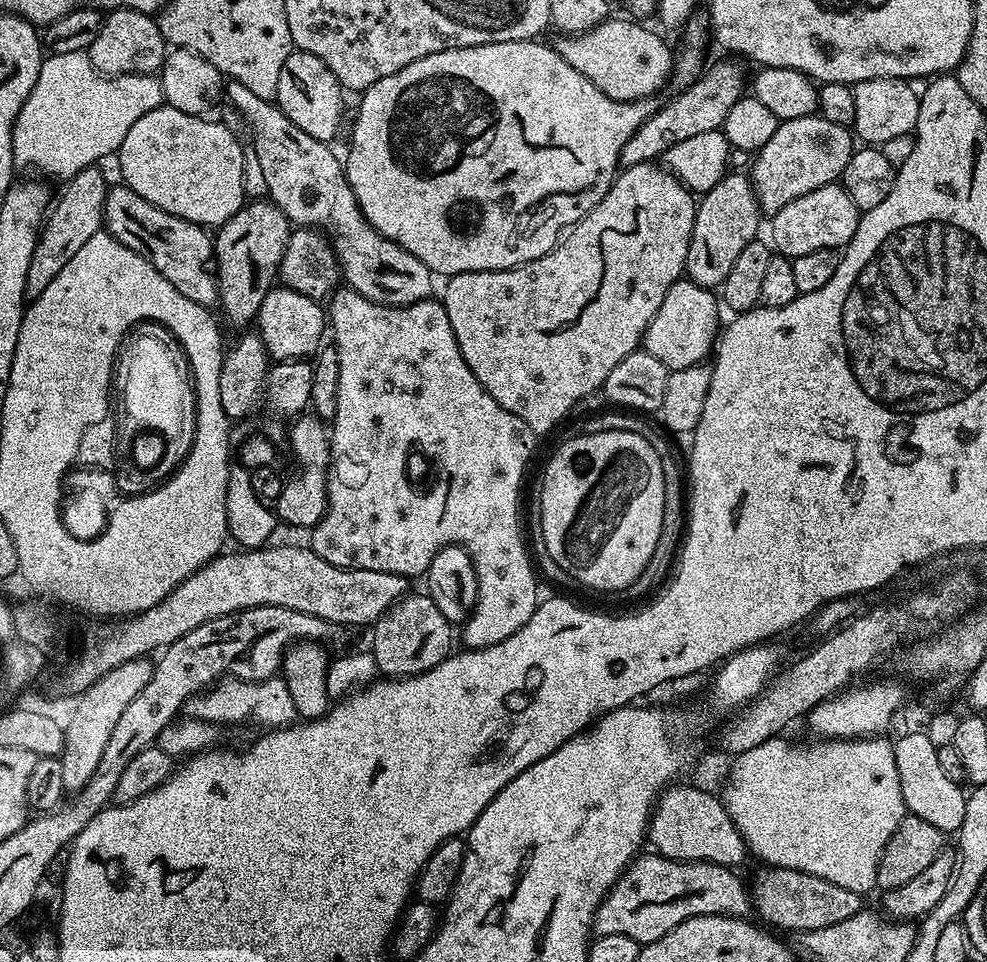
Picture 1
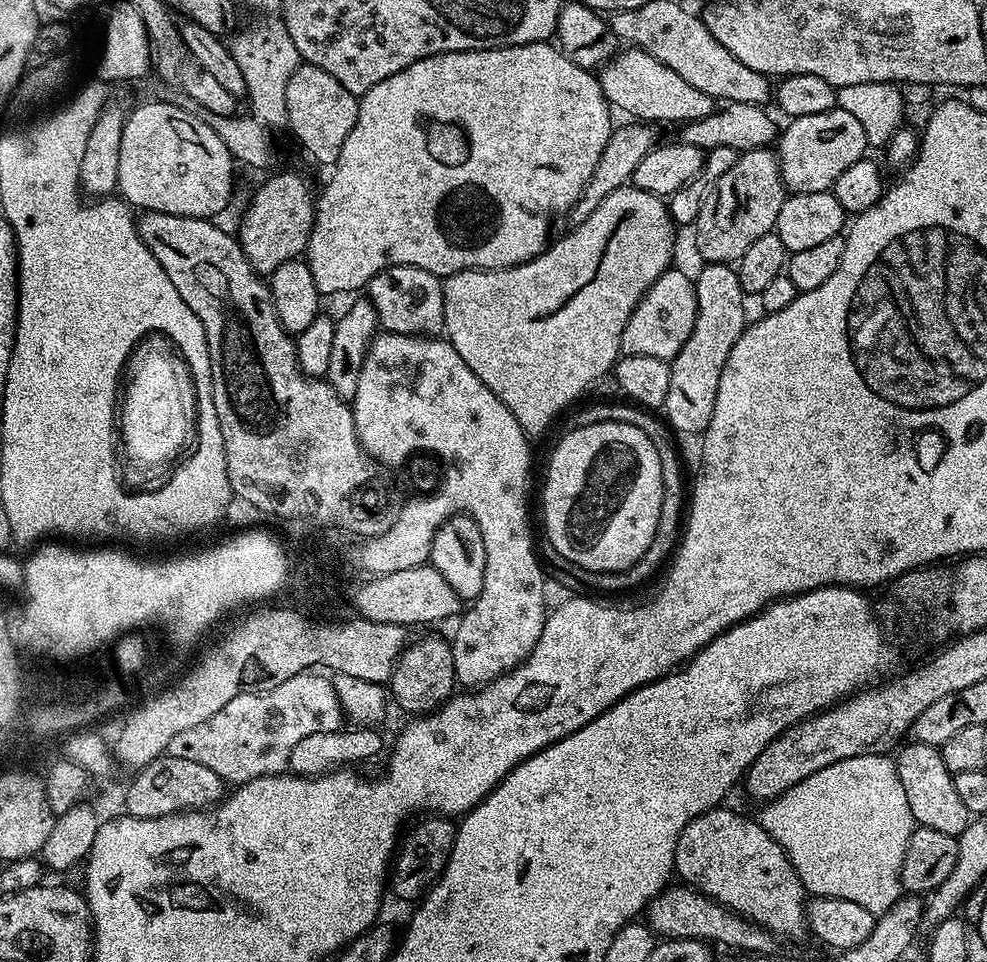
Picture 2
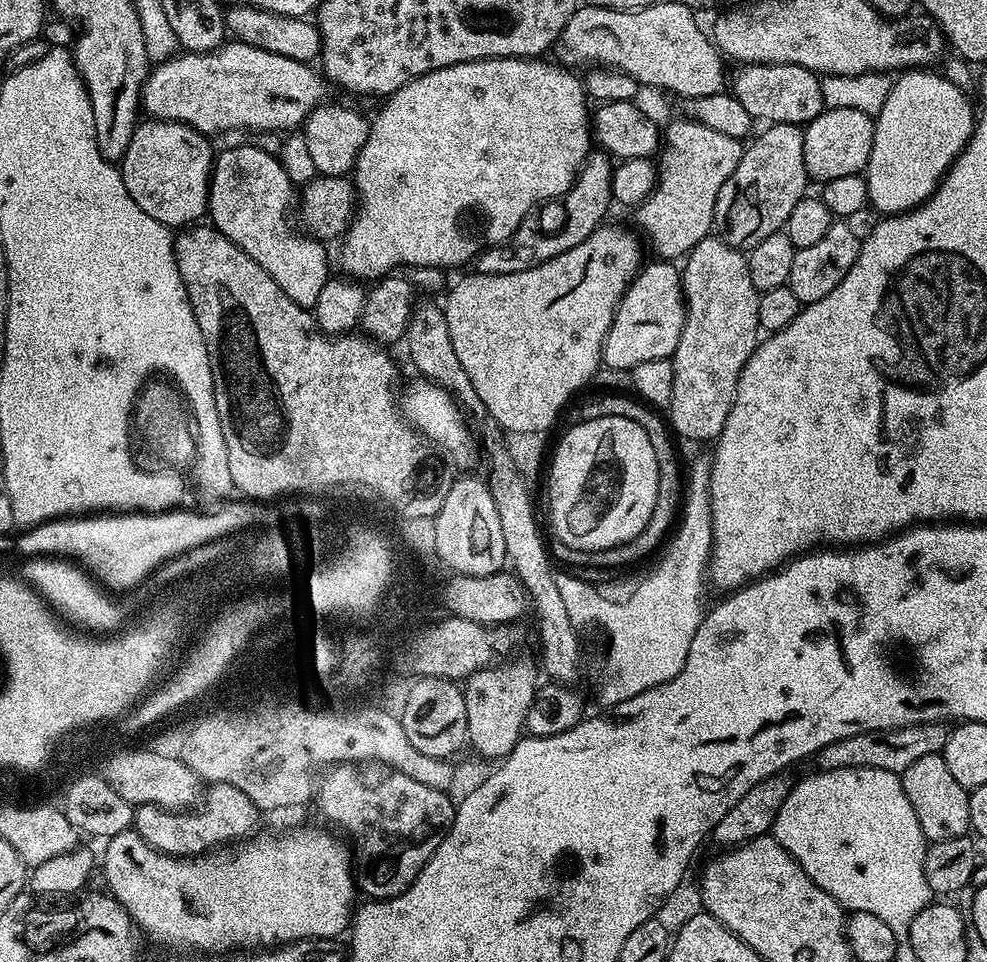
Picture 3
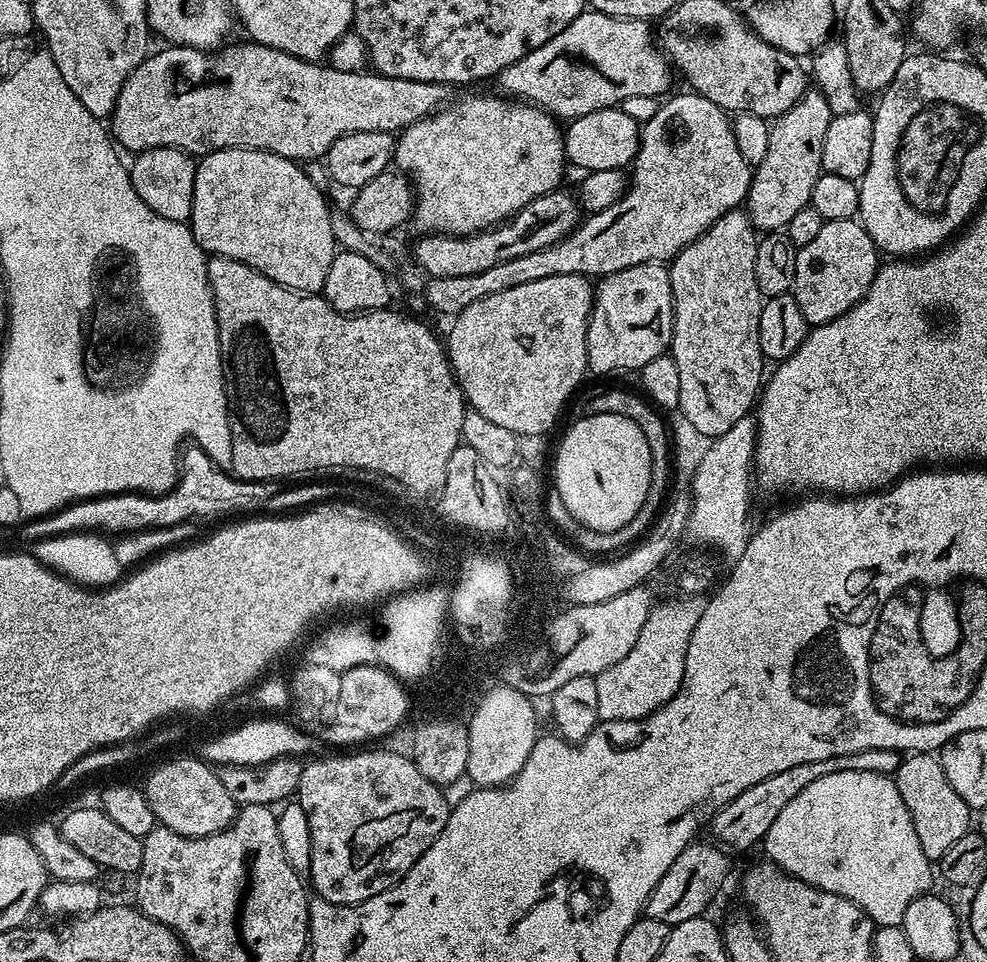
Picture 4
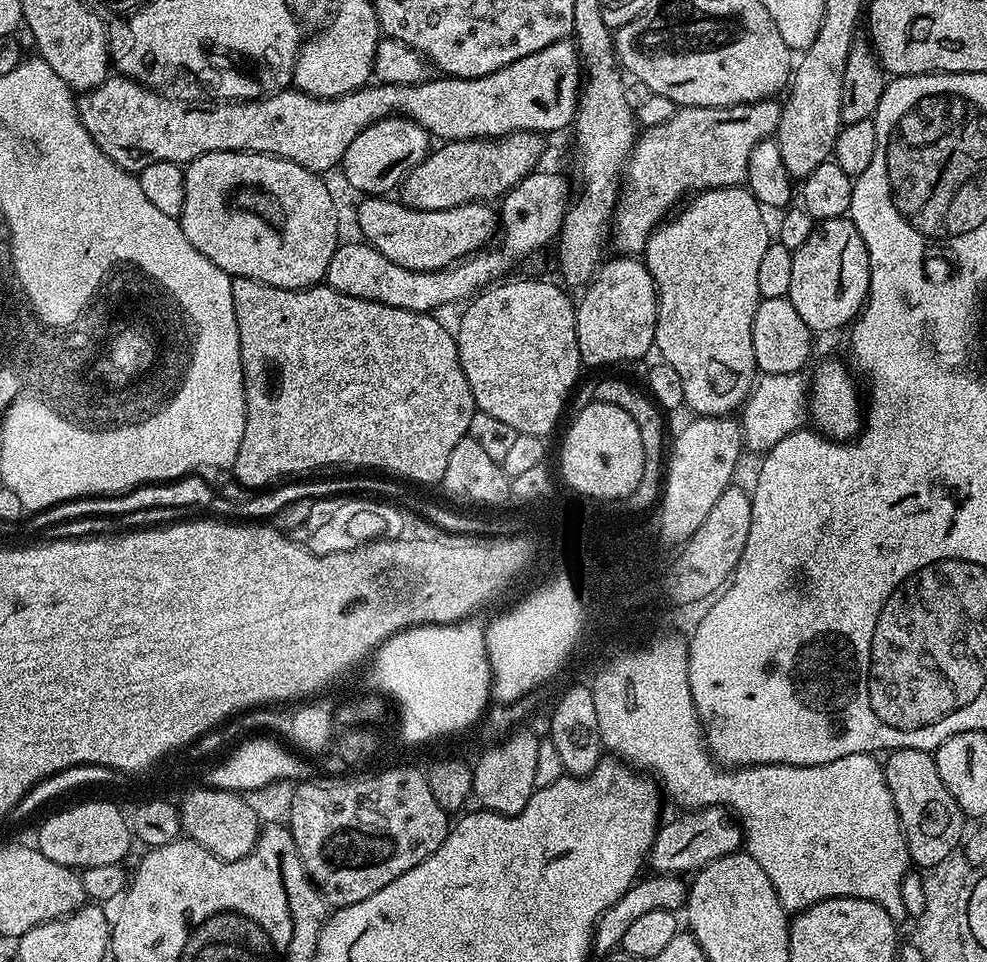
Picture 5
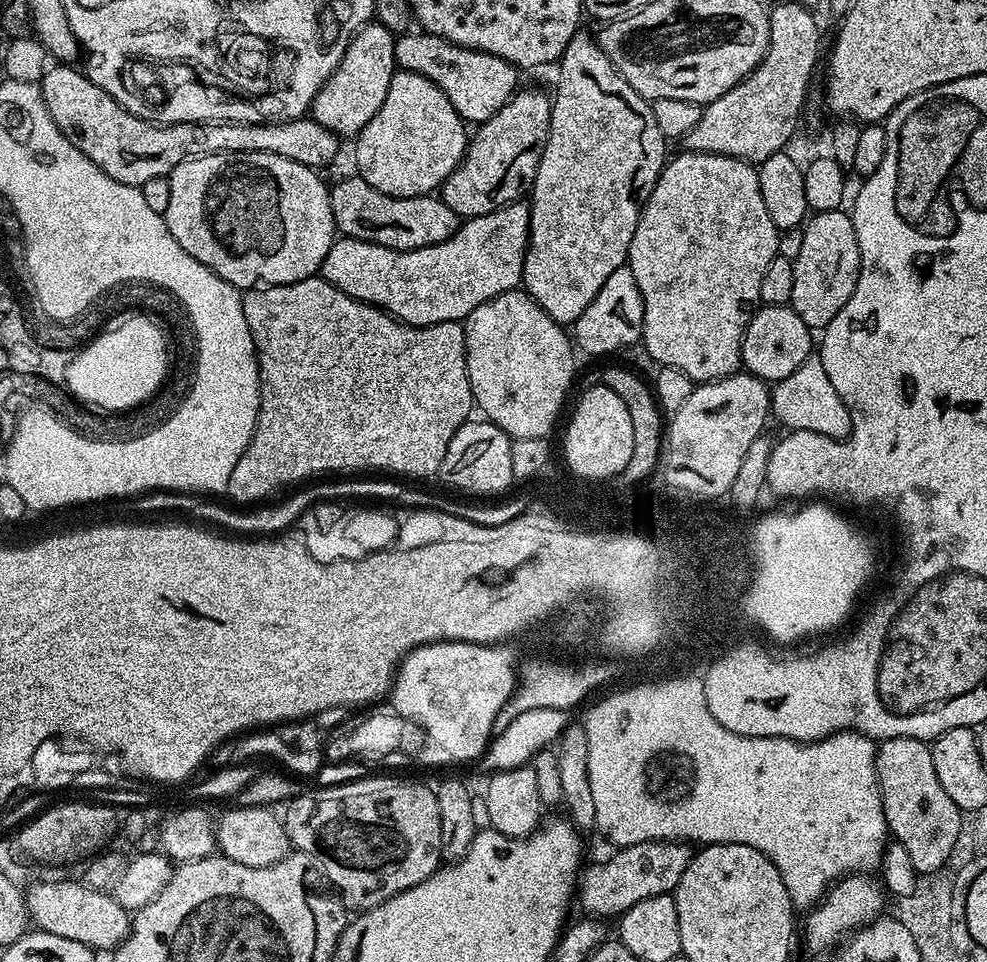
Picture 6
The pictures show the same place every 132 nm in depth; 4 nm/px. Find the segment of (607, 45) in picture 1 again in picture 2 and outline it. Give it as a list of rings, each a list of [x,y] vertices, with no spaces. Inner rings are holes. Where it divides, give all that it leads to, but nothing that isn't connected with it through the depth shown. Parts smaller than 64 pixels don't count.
[[[628,46],[618,51],[599,69],[598,79],[600,88],[604,92],[604,98],[613,109],[619,110],[621,108],[622,111],[632,115],[629,117],[639,118],[644,122],[661,120],[664,124],[680,126],[687,121],[702,120],[714,111],[714,101],[711,96],[702,94],[702,90],[694,90],[694,86],[690,86],[690,82],[686,82],[686,78],[674,74],[674,70],[670,70],[670,66],[658,62],[658,58],[646,54],[640,48]]]

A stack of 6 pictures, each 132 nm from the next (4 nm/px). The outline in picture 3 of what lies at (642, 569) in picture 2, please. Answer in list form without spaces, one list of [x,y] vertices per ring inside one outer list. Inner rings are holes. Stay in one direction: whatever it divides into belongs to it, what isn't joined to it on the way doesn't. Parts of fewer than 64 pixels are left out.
[[[631,395],[628,396],[600,396],[597,400],[582,405],[577,410],[575,419],[582,421],[603,416],[621,416],[630,418],[630,422],[638,422],[638,426],[642,426],[642,430],[646,430],[646,434],[650,434],[650,442],[654,446],[654,454],[658,458],[658,498],[654,502],[654,514],[650,514],[650,522],[646,522],[646,530],[642,530],[642,534],[638,534],[638,538],[634,538],[622,546],[614,546],[610,550],[598,550],[597,552],[574,550],[570,546],[566,546],[566,542],[553,539],[550,544],[551,559],[557,565],[560,563],[561,569],[572,574],[587,574],[586,572],[591,568],[596,572],[616,572],[619,568],[634,567],[639,560],[646,559],[660,543],[663,545],[669,539],[682,508],[682,468],[680,472],[680,464],[676,461],[676,448],[672,445],[673,433],[659,411],[653,410],[649,405]],[[660,416],[662,421],[660,421]]]

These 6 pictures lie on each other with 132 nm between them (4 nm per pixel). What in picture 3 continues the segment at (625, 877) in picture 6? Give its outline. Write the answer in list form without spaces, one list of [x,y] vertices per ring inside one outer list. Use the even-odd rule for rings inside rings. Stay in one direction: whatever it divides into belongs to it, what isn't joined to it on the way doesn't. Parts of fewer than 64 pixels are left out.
[[[915,724],[885,732],[854,734],[845,740],[830,742],[830,746],[822,746],[822,750],[816,752],[814,763],[822,772],[843,768],[881,768],[902,774],[914,762],[918,762],[918,758],[926,758],[926,754],[943,753],[948,733],[949,729],[944,724]]]

